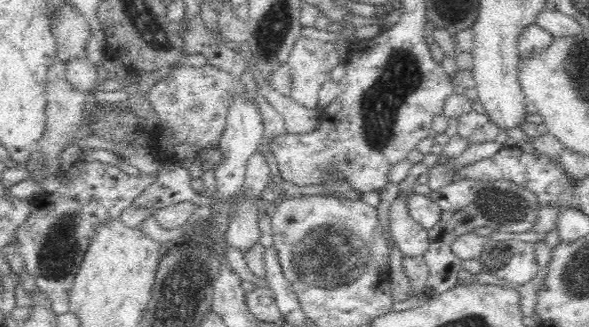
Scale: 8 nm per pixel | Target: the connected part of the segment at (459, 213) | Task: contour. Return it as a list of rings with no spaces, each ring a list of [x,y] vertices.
[[[460,179],[432,191],[429,197],[442,211],[440,222],[427,231],[429,245],[423,254],[429,270],[425,294],[431,297],[438,296],[457,285],[461,260],[452,252],[451,246],[454,240],[482,226],[493,231],[514,232],[514,234],[532,232],[541,206],[532,191],[506,179],[489,181]]]

